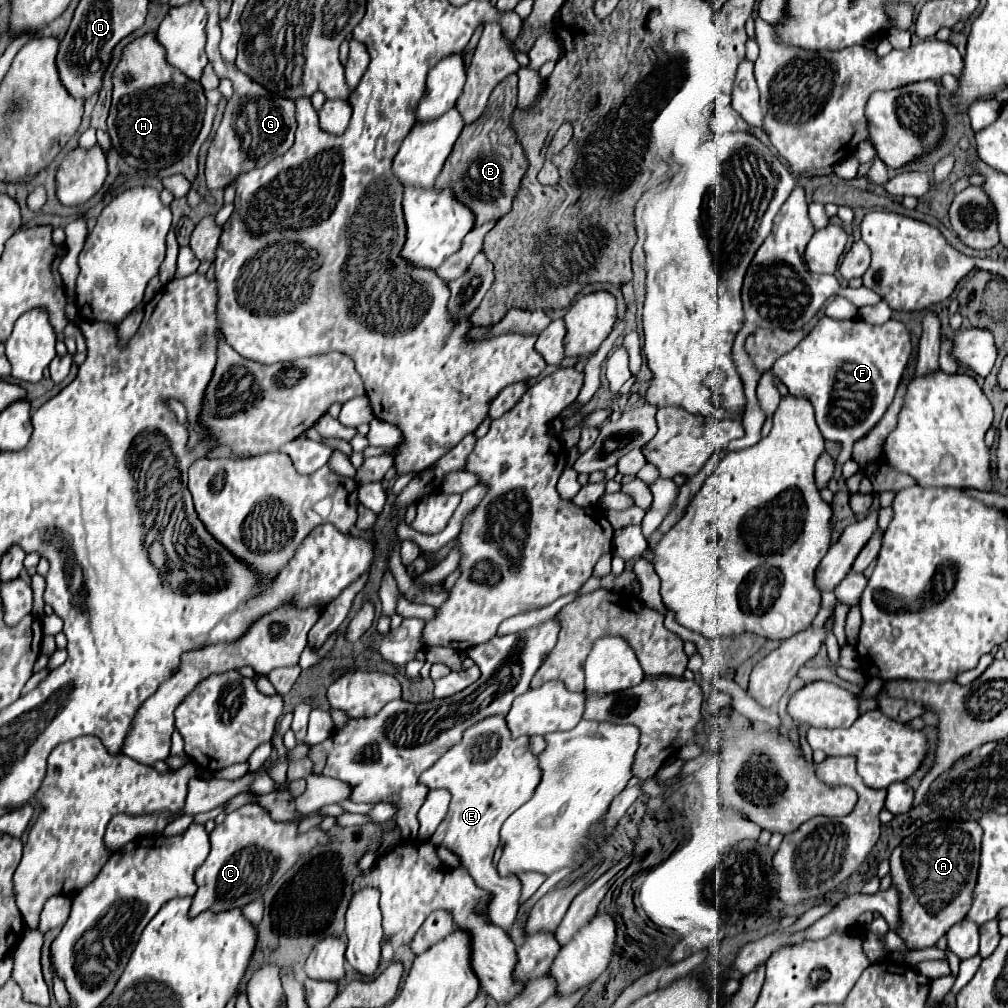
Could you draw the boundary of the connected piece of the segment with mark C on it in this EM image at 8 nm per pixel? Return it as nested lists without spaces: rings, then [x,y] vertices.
[[[246,804],[236,812],[230,812],[210,834],[212,850],[208,860],[194,874],[198,892],[192,900],[190,916],[194,918],[204,910],[224,912],[250,904],[260,898],[262,892],[270,888],[270,884],[274,884],[302,852],[310,852],[314,844],[328,844],[328,834],[318,828],[312,828],[306,834],[298,834],[296,830],[296,824],[274,822],[258,804]]]

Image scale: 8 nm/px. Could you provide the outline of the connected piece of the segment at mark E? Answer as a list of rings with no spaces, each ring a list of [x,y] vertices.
[[[490,716],[470,726],[462,740],[454,744],[450,752],[438,760],[438,764],[432,764],[420,776],[422,784],[426,784],[430,790],[444,788],[452,796],[448,812],[436,832],[430,836],[430,842],[434,846],[446,846],[452,850],[472,880],[492,894],[488,916],[506,932],[512,928],[520,908],[520,880],[510,874],[500,876],[492,856],[498,848],[504,820],[534,796],[540,778],[542,770],[538,766],[538,758],[530,750],[530,738],[512,740],[504,716]]]

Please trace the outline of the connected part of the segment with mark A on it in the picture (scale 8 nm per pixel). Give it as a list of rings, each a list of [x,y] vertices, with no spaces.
[[[974,820],[966,822],[928,822],[910,836],[906,836],[900,846],[894,848],[890,856],[890,876],[892,884],[900,896],[900,924],[896,934],[904,940],[906,950],[922,950],[934,946],[956,922],[964,920],[972,906],[972,892],[980,868],[980,838],[982,828]]]

